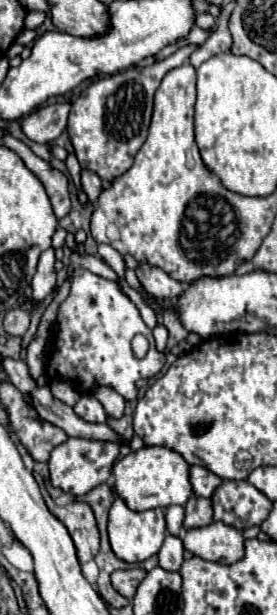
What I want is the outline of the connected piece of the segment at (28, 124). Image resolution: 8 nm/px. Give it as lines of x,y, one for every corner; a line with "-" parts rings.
68,100
42,106
22,120
22,130
34,142
52,142
64,132
68,112
70,112

